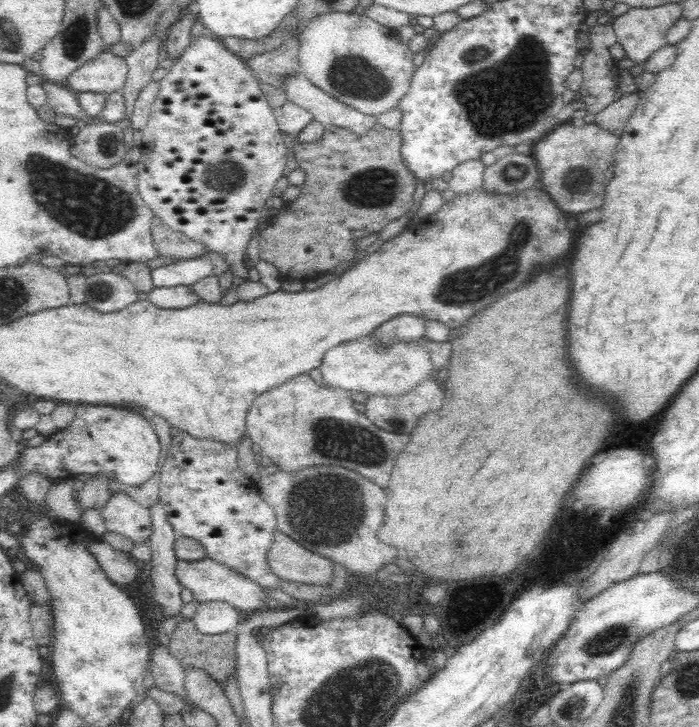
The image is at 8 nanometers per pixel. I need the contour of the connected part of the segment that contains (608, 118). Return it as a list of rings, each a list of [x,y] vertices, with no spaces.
[[[628,94],[618,98],[616,102],[612,102],[608,108],[604,108],[602,112],[596,114],[594,124],[602,126],[604,130],[622,136],[624,134],[624,126],[630,120],[630,116],[634,114],[634,110],[640,104],[640,94]]]

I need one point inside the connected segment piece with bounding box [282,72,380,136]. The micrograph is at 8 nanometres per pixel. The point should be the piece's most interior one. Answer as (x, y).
(326, 110)

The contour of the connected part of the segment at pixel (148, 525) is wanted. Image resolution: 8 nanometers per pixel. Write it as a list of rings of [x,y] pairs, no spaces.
[[[116,490],[110,494],[102,508],[102,516],[106,522],[108,532],[118,532],[132,542],[142,542],[144,538],[152,536],[152,514],[150,508],[140,506],[134,498],[126,492]]]

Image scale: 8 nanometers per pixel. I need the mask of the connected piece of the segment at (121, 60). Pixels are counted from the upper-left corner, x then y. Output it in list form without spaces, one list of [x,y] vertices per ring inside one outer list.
[[[108,48],[88,64],[76,68],[76,72],[68,76],[66,86],[76,94],[96,92],[112,96],[116,92],[122,92],[126,76],[128,76],[126,56],[118,56]]]

